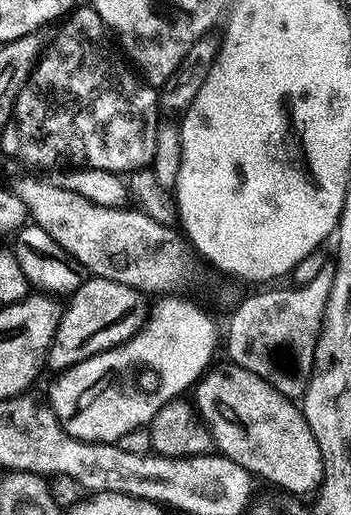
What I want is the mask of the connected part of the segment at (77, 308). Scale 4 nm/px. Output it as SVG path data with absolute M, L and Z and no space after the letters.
M88 276L80 283L80 287L67 299L60 315L60 323L54 332L54 340L48 349L47 365L53 366L53 371L69 370L74 364L86 360L95 354L106 352L115 346L121 346L126 340L130 340L144 327L144 319L148 317L150 309L145 295L135 290L134 286L116 283L114 280Z

